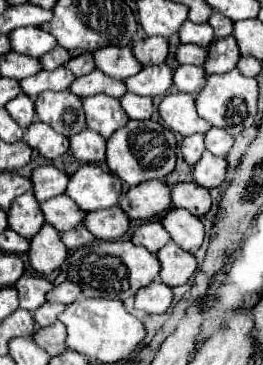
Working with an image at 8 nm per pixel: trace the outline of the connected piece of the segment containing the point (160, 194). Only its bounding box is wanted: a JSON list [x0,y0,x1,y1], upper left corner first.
[118,180,170,220]

